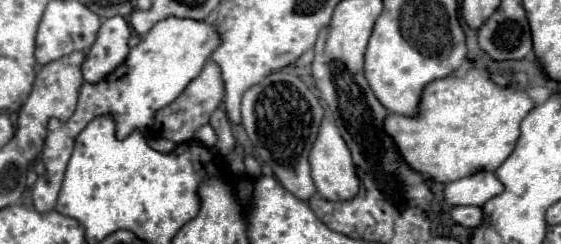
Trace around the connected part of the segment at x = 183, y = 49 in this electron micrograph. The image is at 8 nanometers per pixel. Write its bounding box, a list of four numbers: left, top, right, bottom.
[32,18,220,212]

